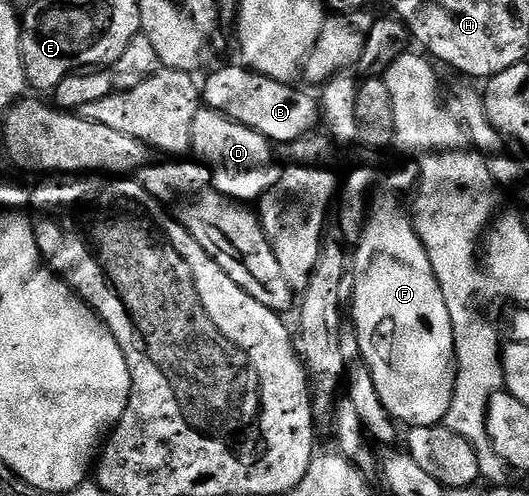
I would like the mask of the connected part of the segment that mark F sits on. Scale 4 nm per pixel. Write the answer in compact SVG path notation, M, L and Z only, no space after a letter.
M384 193L381 197L371 198L370 208L366 213L366 224L363 226L362 232L359 234L360 246L356 249L356 261L354 257L354 277L356 273L356 282L350 285L350 301L352 297L352 321L354 332L358 339L358 347L360 348L360 357L365 365L368 366L370 375L374 375L374 387L378 387L378 399L382 399L382 407L386 407L386 411L391 415L393 421L404 427L414 425L438 425L441 424L446 415L446 411L450 411L450 399L454 395L454 387L456 386L456 352L454 351L454 327L450 323L450 311L446 311L446 299L440 290L438 279L434 275L434 267L430 263L430 255L426 251L426 247L422 243L422 239L418 239L416 228L412 226L411 216L407 212L400 210L400 201L390 194Z

